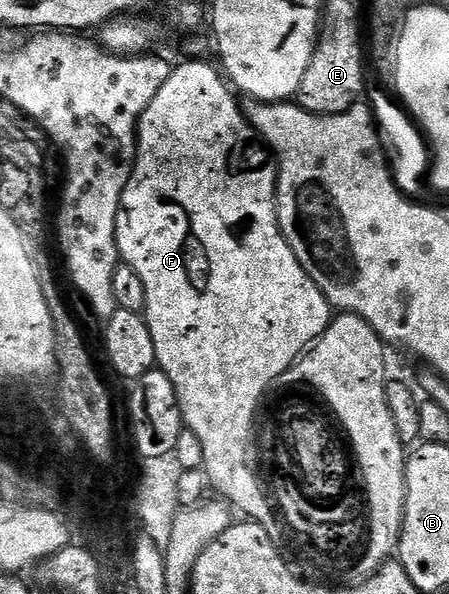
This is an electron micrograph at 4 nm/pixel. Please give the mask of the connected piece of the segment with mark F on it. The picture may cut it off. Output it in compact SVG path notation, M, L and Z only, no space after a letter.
M206 61L186 62L190 63L182 63L171 70L168 81L164 81L160 93L152 97L152 105L148 105L138 123L138 156L134 158L134 171L130 174L130 180L122 194L122 207L118 211L116 221L118 253L121 262L136 269L136 273L140 273L140 281L144 281L146 294L144 318L152 333L152 341L156 345L156 367L157 370L164 372L176 389L185 430L196 433L196 437L200 437L200 445L204 445L202 465L209 486L211 488L214 486L223 495L219 496L235 512L243 511L246 514L243 516L247 520L269 528L272 503L268 498L267 488L264 483L262 485L260 481L262 479L256 474L255 464L250 464L250 430L254 427L254 410L257 409L258 402L259 405L263 402L272 381L298 362L308 348L323 335L326 326L330 324L332 308L324 293L320 293L320 289L312 281L312 277L308 277L296 253L292 253L288 241L282 235L282 230L278 228L276 171L272 166L272 155L260 142L258 132L246 120L246 112L240 103L238 107L231 84L215 64L214 68L210 63L202 63Z

